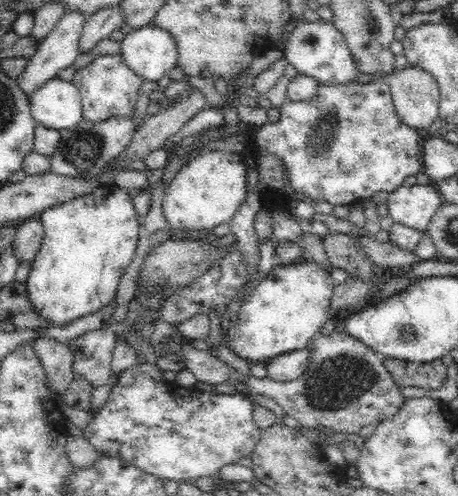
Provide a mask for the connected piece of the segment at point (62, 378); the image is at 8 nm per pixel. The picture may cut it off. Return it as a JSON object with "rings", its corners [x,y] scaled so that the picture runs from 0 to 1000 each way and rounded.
{"rings":[[[79,683],[68,690],[100,752],[103,770],[138,796],[155,778],[159,762],[159,714],[146,694],[124,685]]]}

